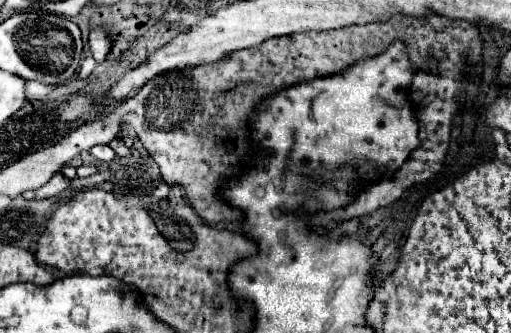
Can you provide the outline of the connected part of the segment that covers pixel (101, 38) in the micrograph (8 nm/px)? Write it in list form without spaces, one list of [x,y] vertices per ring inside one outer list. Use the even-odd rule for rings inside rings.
[[[95,28],[89,34],[89,50],[97,62],[103,62],[107,52],[111,50],[111,38],[103,28]]]

